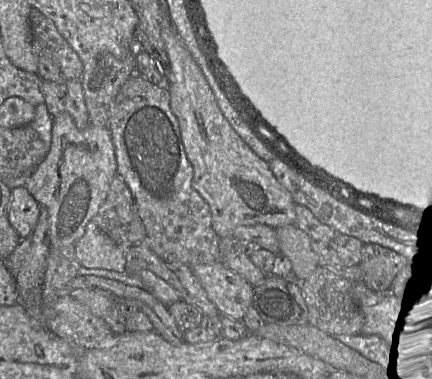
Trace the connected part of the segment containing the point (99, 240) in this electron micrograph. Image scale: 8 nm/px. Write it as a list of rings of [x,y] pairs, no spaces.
[[[90,221],[84,235],[74,244],[80,265],[89,269],[126,271],[126,259],[120,247]]]

